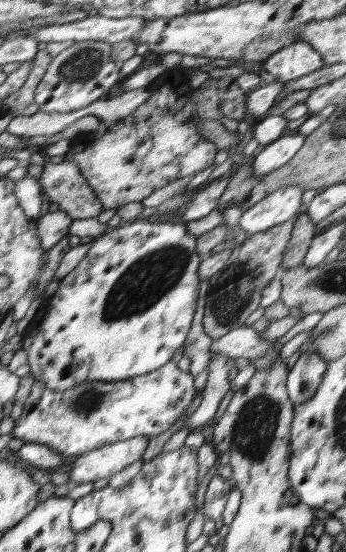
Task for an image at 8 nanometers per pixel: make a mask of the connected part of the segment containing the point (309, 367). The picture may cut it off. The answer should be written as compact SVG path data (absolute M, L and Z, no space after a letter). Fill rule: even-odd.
M317 352L301 354L289 371L287 379L288 395L295 406L309 401L325 375L328 362Z

